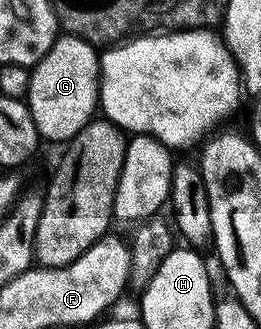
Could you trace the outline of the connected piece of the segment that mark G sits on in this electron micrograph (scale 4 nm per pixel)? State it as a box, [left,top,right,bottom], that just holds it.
[27,35,99,141]

